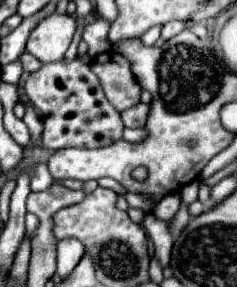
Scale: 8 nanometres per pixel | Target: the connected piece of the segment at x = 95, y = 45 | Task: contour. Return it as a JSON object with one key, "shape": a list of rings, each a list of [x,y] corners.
{"shape":[[[95,16],[93,22],[89,22],[89,24],[85,26],[85,30],[83,30],[83,40],[85,40],[87,46],[89,46],[89,52],[87,52],[87,54],[89,54],[91,58],[95,58],[95,56],[99,56],[101,52],[107,52],[107,50],[111,48],[109,40],[107,40],[109,26],[111,26],[111,22],[105,20],[103,16]]]}

